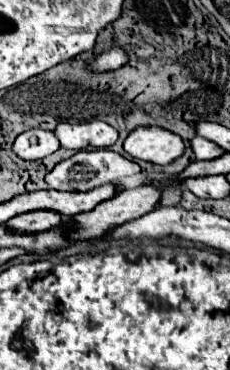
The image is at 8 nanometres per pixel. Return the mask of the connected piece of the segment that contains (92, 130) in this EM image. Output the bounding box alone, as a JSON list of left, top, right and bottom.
[53,121,117,151]

